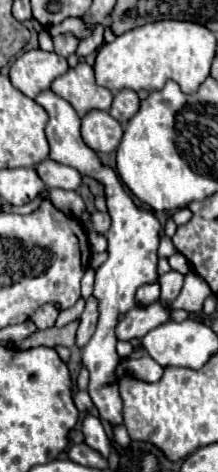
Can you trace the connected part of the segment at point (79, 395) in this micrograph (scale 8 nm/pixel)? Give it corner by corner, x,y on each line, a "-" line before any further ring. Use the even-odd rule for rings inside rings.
87,391
74,393
73,400
79,411
89,411
94,405

